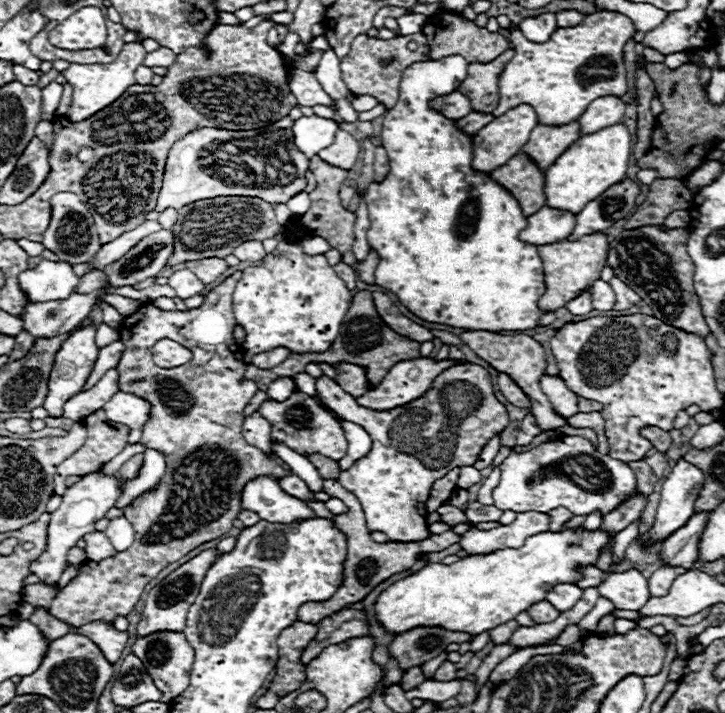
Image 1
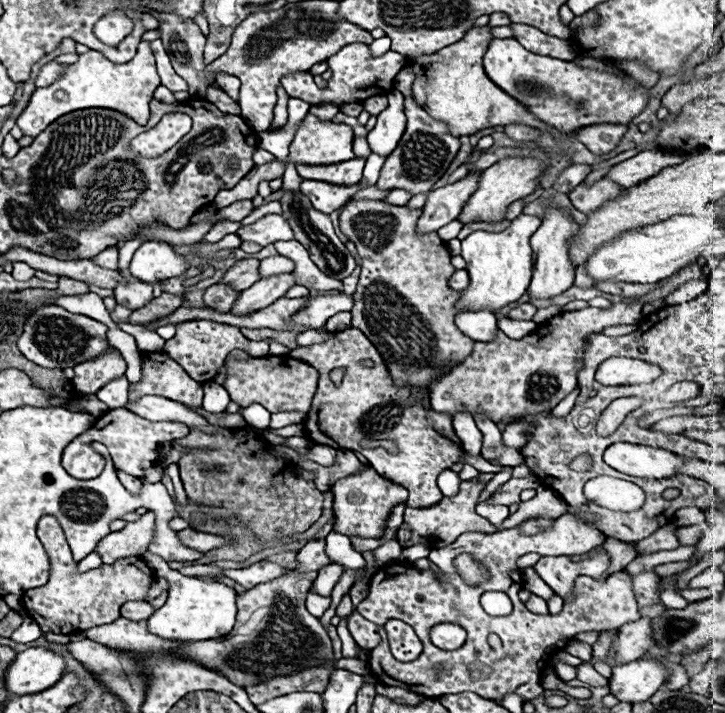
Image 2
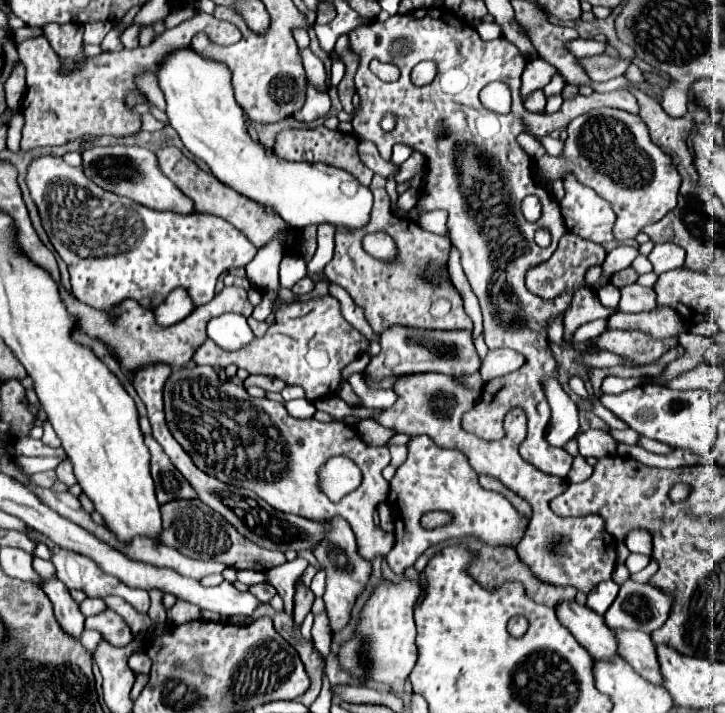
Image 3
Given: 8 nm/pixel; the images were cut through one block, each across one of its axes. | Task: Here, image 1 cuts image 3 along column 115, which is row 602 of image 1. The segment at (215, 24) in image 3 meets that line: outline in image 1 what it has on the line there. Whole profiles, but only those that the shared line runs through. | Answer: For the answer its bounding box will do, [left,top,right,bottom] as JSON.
[48,272,288,628]

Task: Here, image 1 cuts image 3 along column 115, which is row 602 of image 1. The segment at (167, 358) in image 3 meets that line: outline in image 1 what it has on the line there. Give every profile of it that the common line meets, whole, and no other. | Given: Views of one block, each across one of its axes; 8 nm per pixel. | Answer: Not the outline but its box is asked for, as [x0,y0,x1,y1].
[298,480,462,622]

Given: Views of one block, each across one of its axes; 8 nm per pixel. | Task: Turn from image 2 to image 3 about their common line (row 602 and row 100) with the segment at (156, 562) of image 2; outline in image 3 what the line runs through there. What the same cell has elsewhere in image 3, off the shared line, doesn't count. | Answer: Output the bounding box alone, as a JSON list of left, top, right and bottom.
[158,48,372,228]

